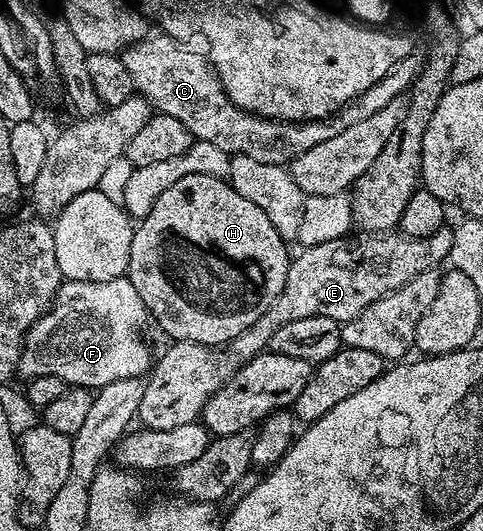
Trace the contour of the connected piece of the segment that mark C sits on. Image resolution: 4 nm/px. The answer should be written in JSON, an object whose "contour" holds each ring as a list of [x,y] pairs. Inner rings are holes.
{"contour":[[[164,32],[156,33],[140,38],[120,55],[123,64],[127,64],[127,72],[131,72],[134,91],[147,99],[156,113],[175,116],[175,120],[179,120],[179,124],[183,124],[196,141],[215,144],[231,156],[242,154],[262,164],[283,167],[288,167],[295,156],[303,156],[307,148],[315,148],[315,144],[323,144],[323,140],[339,136],[339,132],[351,128],[351,124],[367,120],[367,116],[379,112],[385,105],[391,104],[391,100],[402,97],[425,63],[425,54],[421,52],[403,56],[403,60],[396,62],[383,80],[371,84],[365,94],[347,103],[342,110],[336,110],[332,116],[313,118],[310,122],[281,122],[277,118],[260,118],[258,114],[239,108],[221,87],[204,53],[196,54],[188,50],[184,41],[171,38]]]}

